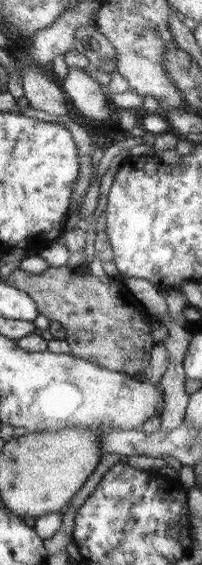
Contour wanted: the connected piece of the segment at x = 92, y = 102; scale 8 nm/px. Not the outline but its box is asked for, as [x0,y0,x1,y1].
[62,69,113,122]

